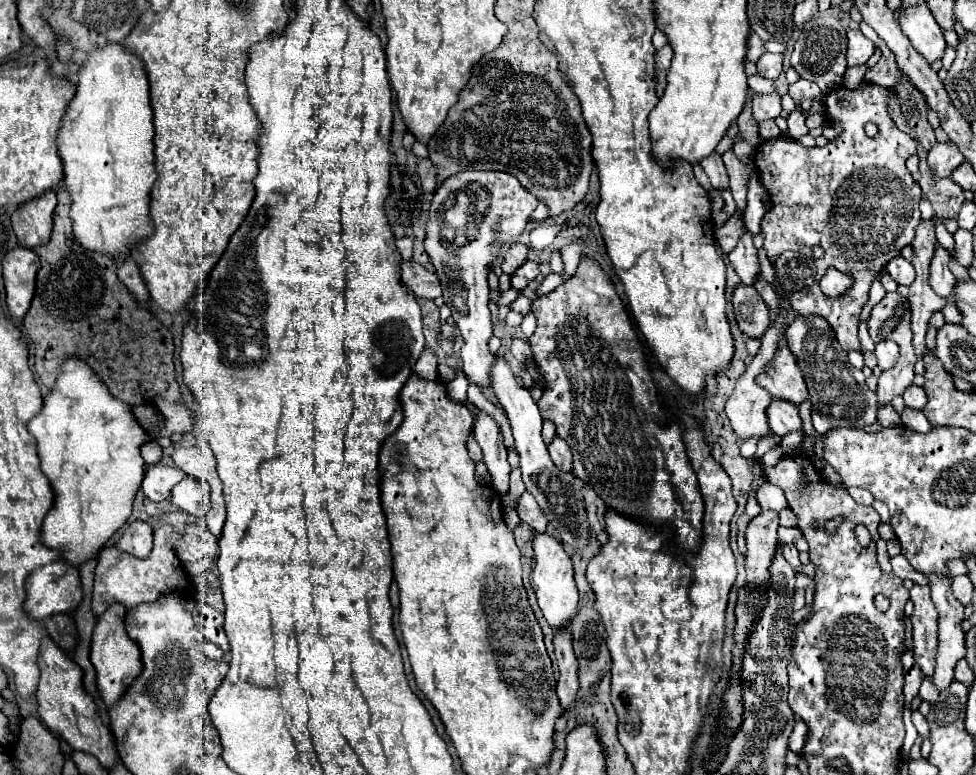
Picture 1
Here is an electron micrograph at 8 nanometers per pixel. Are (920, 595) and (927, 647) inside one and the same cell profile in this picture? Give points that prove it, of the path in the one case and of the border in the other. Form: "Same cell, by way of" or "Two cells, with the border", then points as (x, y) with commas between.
Same cell, by way of (929, 632), (929, 646)

